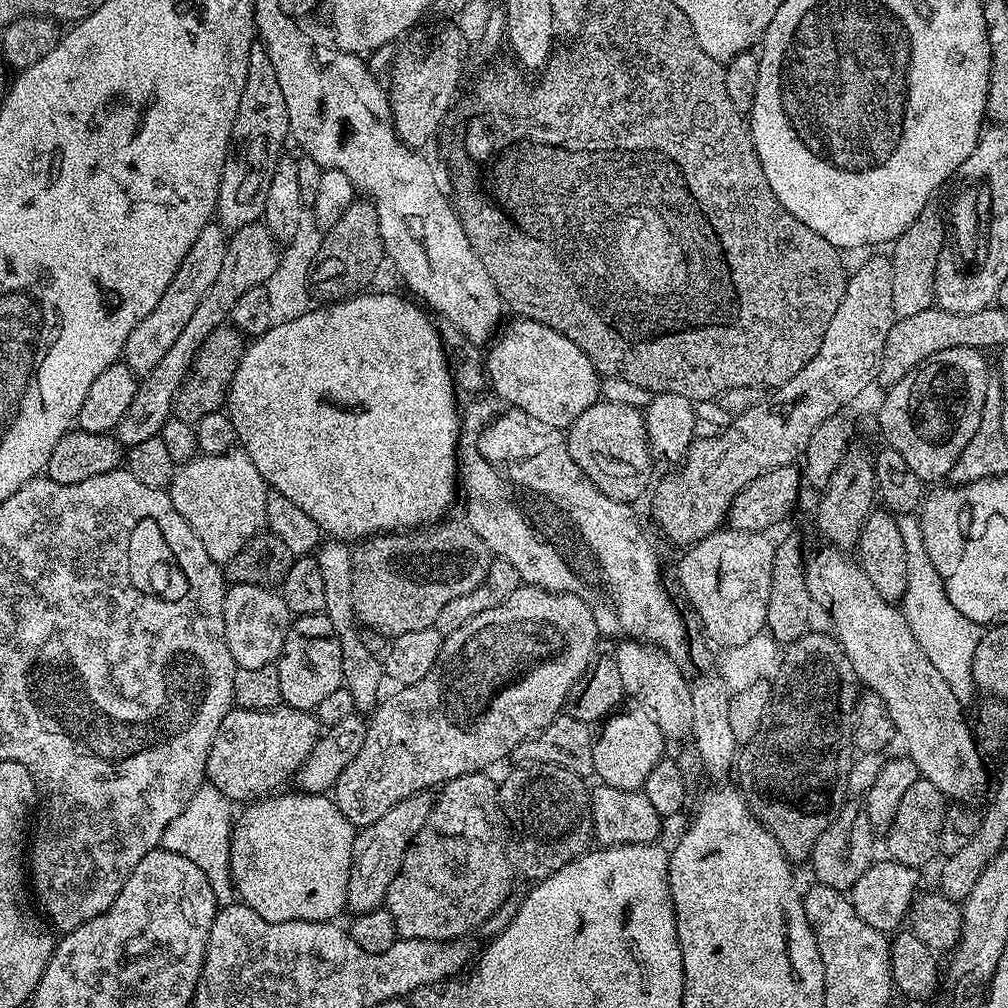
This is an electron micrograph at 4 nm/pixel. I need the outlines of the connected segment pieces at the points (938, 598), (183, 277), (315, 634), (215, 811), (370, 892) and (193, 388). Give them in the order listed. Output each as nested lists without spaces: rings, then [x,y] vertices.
[[[909,514],[899,517],[898,530],[902,533],[902,543],[906,546],[906,590],[902,601],[902,611],[914,638],[918,638],[918,646],[922,646],[926,658],[934,662],[938,674],[950,686],[954,698],[958,698],[961,706],[968,706],[972,695],[978,689],[972,681],[974,652],[978,650],[978,642],[982,635],[981,625],[974,623],[966,614],[954,607],[954,602],[944,589],[944,579],[934,570],[934,562],[930,562],[930,554],[926,554],[926,542],[922,538],[922,526],[919,515]]]
[[[216,222],[207,224],[202,234],[198,234],[194,246],[190,246],[186,258],[182,258],[182,266],[178,266],[178,274],[170,278],[170,286],[166,286],[158,306],[154,306],[154,310],[150,310],[150,314],[146,314],[146,318],[142,318],[142,322],[138,322],[134,330],[130,330],[130,338],[126,338],[122,363],[137,378],[150,374],[150,370],[154,370],[154,366],[158,366],[158,362],[170,351],[170,346],[174,346],[174,341],[178,339],[178,334],[182,334],[186,322],[190,322],[194,310],[198,310],[198,302],[202,302],[214,278],[218,278],[222,258],[227,249],[228,236],[224,229]]]
[[[323,614],[295,617],[275,666],[282,686],[282,701],[290,708],[312,712],[325,698],[330,698],[334,690],[343,688],[342,646],[334,626],[330,626],[330,618]]]
[[[205,783],[194,790],[194,798],[186,802],[186,810],[166,826],[166,834],[162,834],[160,847],[170,850],[170,854],[182,854],[189,862],[194,862],[202,874],[206,874],[210,882],[210,890],[214,890],[217,905],[231,904],[237,899],[236,884],[232,880],[230,866],[230,846],[232,845],[232,830],[234,827],[233,801],[218,790],[218,786]]]
[[[431,791],[415,792],[410,798],[402,798],[398,806],[390,806],[390,810],[386,810],[378,822],[370,822],[370,826],[357,831],[350,862],[350,882],[346,886],[346,908],[349,913],[359,914],[385,907],[390,886],[402,870],[402,858],[406,858],[406,850],[415,844],[422,826],[426,826],[433,803]]]
[[[233,326],[214,330],[214,334],[210,334],[210,338],[206,338],[206,342],[202,342],[202,348],[198,350],[196,361],[192,363],[192,370],[176,395],[175,419],[195,425],[197,420],[206,418],[206,414],[219,412],[227,405],[228,391],[234,382],[238,362],[242,362],[245,347],[245,335]]]

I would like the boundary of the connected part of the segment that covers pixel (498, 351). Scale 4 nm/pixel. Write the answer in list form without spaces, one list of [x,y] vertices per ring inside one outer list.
[[[512,318],[507,324],[508,321],[486,352],[491,391],[496,391],[495,395],[501,401],[504,399],[505,405],[539,418],[546,426],[571,428],[589,406],[601,399],[602,377],[592,365],[592,359],[574,346],[570,338],[550,330],[550,326],[542,322]]]

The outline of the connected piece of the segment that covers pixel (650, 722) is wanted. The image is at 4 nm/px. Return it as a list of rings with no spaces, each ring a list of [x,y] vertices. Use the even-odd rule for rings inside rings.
[[[624,706],[607,717],[599,728],[592,741],[595,779],[618,790],[641,791],[650,770],[654,770],[654,766],[658,766],[658,762],[666,756],[666,741],[662,730],[658,730],[658,722],[654,722],[654,718],[650,718],[642,707]]]

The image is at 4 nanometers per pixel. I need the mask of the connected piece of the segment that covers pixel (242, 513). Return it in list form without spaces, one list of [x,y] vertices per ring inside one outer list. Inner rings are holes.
[[[243,450],[223,452],[217,456],[197,455],[189,464],[179,465],[166,489],[174,502],[174,510],[198,534],[198,542],[206,554],[221,566],[227,564],[250,538],[266,528],[266,498],[268,483],[258,474],[258,466],[250,462]]]

